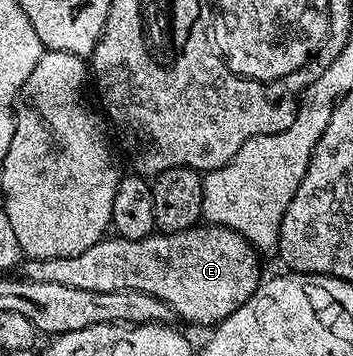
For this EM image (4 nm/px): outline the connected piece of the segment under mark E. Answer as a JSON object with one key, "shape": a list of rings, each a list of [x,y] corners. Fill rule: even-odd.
{"shape":[[[196,225],[172,235],[152,233],[144,239],[120,239],[104,237],[89,245],[85,253],[73,257],[49,257],[48,259],[24,258],[21,263],[22,278],[29,281],[49,281],[53,285],[73,285],[73,289],[93,289],[93,293],[110,291],[144,291],[171,306],[172,312],[187,323],[200,323],[206,329],[214,328],[229,313],[236,311],[261,282],[259,275],[260,252],[255,250],[241,233],[228,227]]]}

